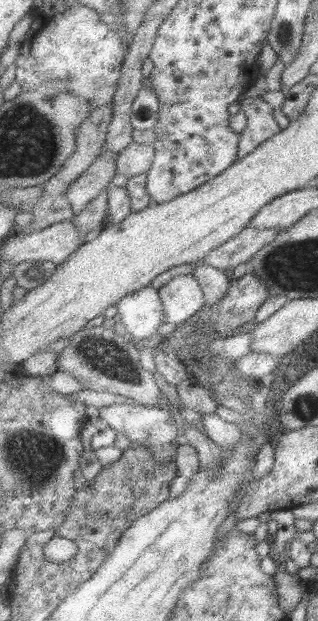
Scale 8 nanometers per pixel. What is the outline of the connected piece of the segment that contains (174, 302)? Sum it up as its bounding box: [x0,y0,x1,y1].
[159,274,206,324]

